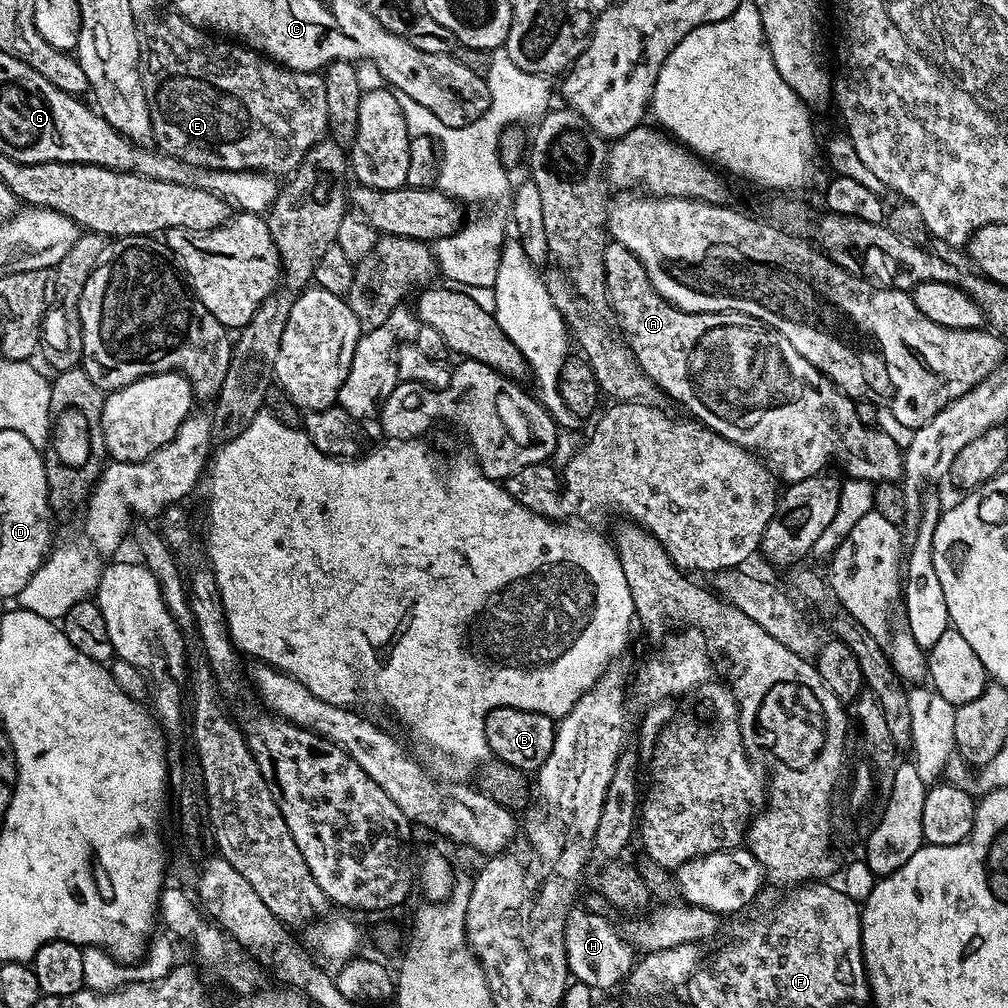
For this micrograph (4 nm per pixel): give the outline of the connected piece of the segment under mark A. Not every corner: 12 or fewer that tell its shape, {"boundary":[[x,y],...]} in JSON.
{"boundary":[[604,245],[640,368],[785,485],[837,460],[899,481],[901,445],[778,330],[687,312]]}

